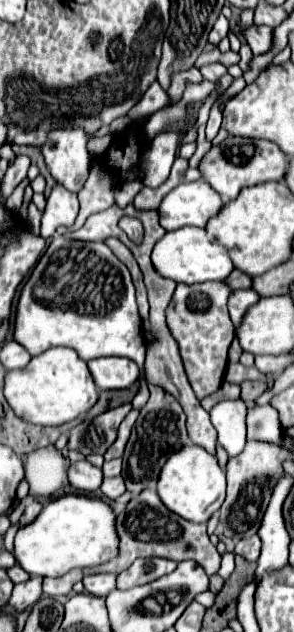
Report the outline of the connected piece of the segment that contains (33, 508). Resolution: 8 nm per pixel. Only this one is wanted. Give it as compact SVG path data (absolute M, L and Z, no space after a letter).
M38 501L28 503L26 509L24 509L24 513L22 513L22 517L20 517L20 525L28 525L40 511L42 511L42 503L38 503Z

